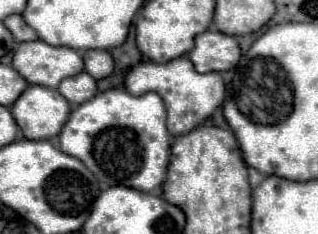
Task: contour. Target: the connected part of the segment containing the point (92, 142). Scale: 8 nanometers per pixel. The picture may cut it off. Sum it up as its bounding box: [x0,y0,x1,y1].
[59,88,171,192]

